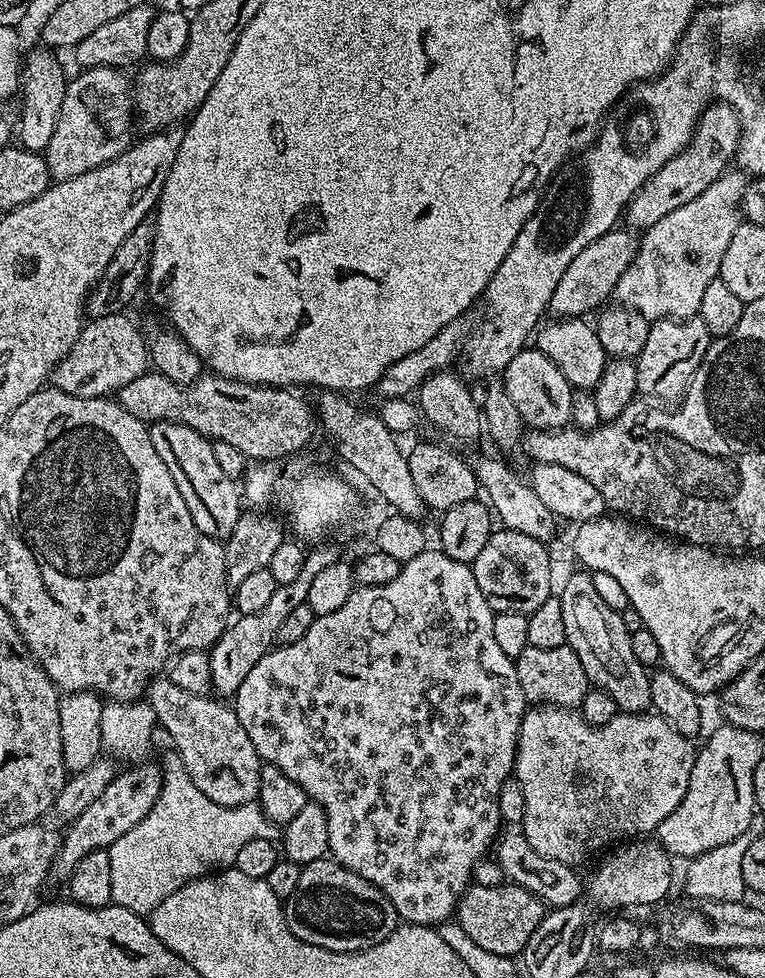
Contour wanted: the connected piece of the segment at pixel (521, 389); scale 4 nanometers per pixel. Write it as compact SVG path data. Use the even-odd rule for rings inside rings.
M525 346L514 358L510 358L510 366L506 366L502 373L502 383L506 394L510 394L510 402L514 402L520 419L529 429L538 432L551 432L558 428L569 427L572 418L572 398L574 389L570 382L534 346Z

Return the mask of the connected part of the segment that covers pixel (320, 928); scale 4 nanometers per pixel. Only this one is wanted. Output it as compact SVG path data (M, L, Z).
M331 858L303 865L298 887L294 889L294 894L290 894L288 900L283 901L283 905L286 922L299 940L331 952L365 952L368 948L378 946L383 940L390 938L392 931L398 927L396 908L390 902L390 898L386 898L386 894L382 894L378 886L342 867Z

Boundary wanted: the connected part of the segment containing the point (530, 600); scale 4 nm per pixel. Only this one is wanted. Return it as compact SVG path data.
M501 527L493 531L470 565L474 582L478 582L478 590L482 590L482 598L486 598L493 613L520 612L529 616L542 602L553 599L552 560L548 557L548 547L545 541L518 534L518 530Z

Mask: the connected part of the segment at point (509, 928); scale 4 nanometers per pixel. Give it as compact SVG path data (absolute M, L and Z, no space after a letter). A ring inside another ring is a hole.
M499 882L487 888L477 883L464 893L454 913L455 919L482 946L482 950L490 950L490 954L516 958L521 955L530 936L538 930L539 924L546 915L546 905L525 888L511 882ZM477 887L477 888L476 888Z

